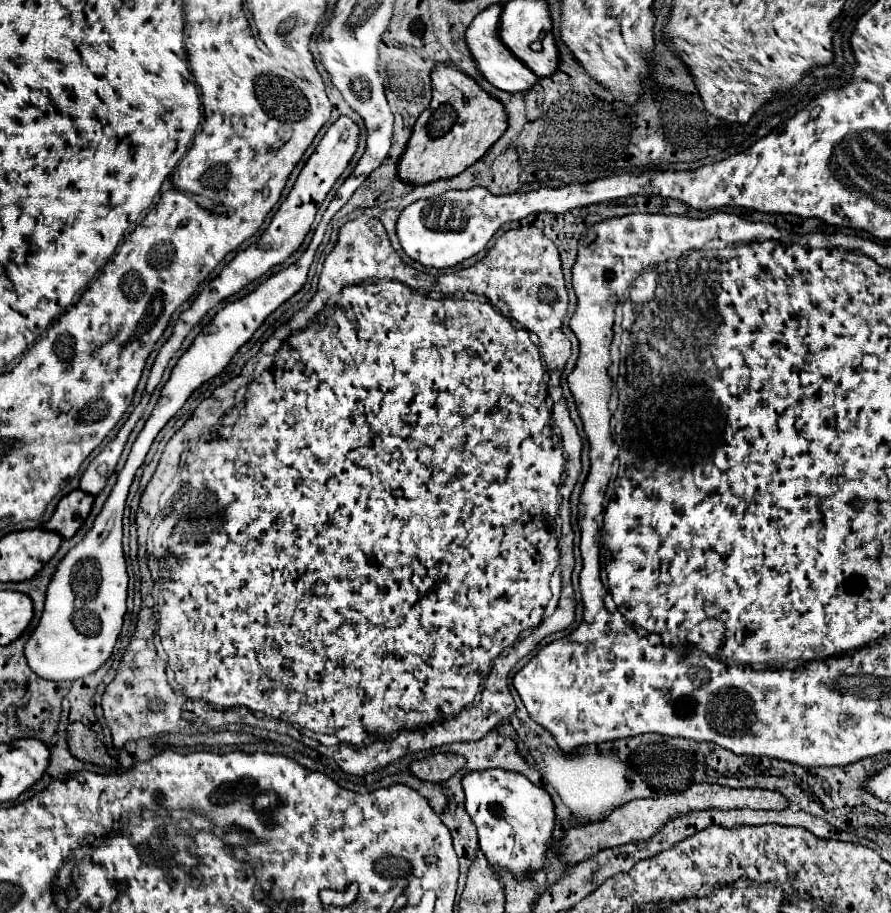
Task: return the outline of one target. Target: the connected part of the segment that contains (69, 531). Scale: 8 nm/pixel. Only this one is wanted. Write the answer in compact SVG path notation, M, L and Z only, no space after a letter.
M75 489L59 501L53 517L43 527L59 533L63 539L69 539L87 519L91 505L93 505L93 495L87 495L85 491Z

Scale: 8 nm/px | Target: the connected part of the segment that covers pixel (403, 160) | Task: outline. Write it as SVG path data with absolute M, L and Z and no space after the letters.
M439 63L431 73L431 87L431 105L423 111L423 115L417 117L407 147L397 163L399 179L411 185L451 179L463 173L469 165L481 159L507 129L503 105L457 67Z

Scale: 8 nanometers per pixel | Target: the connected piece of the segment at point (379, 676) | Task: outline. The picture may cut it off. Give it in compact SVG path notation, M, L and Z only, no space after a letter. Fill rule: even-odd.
M359 215L357 219L347 221L347 223L339 229L339 241L337 241L335 249L327 255L325 265L323 265L323 273L321 273L321 277L319 277L319 289L317 289L319 301L327 301L331 295L337 295L339 291L341 291L339 301L337 301L333 307L327 305L323 311L319 311L319 315L315 315L315 319L311 319L311 327L305 327L303 331L295 331L295 335L291 335L291 339L287 339L287 343L283 343L283 347L279 347L279 351L275 351L275 355L267 355L267 357L263 359L263 363L267 363L267 365L257 365L255 375L253 375L251 383L247 385L247 391L245 391L243 401L235 403L235 407L231 407L231 409L227 411L229 397L233 395L233 393L229 393L231 385L229 385L229 381L227 381L225 385L217 387L211 397L207 397L207 399L203 399L203 401L199 403L199 407L197 407L195 413L193 413L193 425L191 425L191 419L189 419L189 421L177 431L177 435L173 435L173 439L167 443L167 447L165 447L165 451L163 451L163 455L161 455L161 461L159 461L159 465L157 465L157 469L155 469L155 473L153 473L153 477L151 477L151 481L147 483L147 487L145 487L145 491L143 491L143 495L141 495L141 503L139 503L139 507L137 507L135 521L137 533L139 533L139 553L137 553L137 559L139 559L139 565L141 565L141 595L143 595L143 603L141 603L141 611L139 611L139 615L137 615L137 627L135 627L135 633L133 633L133 637L131 637L131 643L125 647L125 653L123 653L123 657L121 657L117 675L115 675L115 679L107 685L107 689L105 689L105 693L103 693L103 701L101 701L103 715L105 715L105 721L107 721L107 727L111 729L111 737L113 737L115 749L121 749L127 741L137 741L137 739L151 737L151 735L161 735L161 733L175 733L175 731L179 731L179 717L183 717L181 695L167 683L165 661L161 661L159 655L157 655L157 649L155 649L155 643L153 643L155 621L157 621L157 635L161 637L161 645L163 645L163 649L165 649L165 653L167 653L167 657L169 657L167 663L173 667L173 671L175 671L175 681L181 685L183 693L185 693L189 699L203 699L203 701L211 703L213 707L217 707L217 709L219 709L219 717L223 717L223 727L229 725L229 723L237 723L237 707L233 707L233 705L241 705L241 707L247 707L247 709L251 709L251 711L261 711L261 713L265 713L265 715L269 715L269 717L273 717L273 719L283 719L283 721L287 721L287 723L299 723L299 727L307 727L309 731L313 731L313 733L311 733L311 747L319 747L319 751L323 751L323 771L329 769L329 755L331 755L331 779L333 779L333 761L335 761L335 769L341 769L341 771L345 771L347 775L363 777L365 773L377 771L377 769L381 769L381 767L385 767L385 765L389 765L389 763L401 759L401 757L403 757L405 753L409 753L409 751L429 749L429 747L421 747L421 745L437 745L437 741L433 743L433 735L439 733L435 721L443 721L443 719L447 719L447 717L453 717L453 715L457 715L465 705L473 703L477 691L481 689L483 679L487 677L487 673L489 673L491 667L493 667L493 661L495 661L505 649L509 649L509 647L519 639L519 635L521 635L523 631L527 631L527 629L533 631L533 629L541 623L541 619L543 619L543 611L545 611L545 607L547 607L547 603L549 603L549 599L551 599L549 579L551 579L551 573L555 571L555 567L557 567L557 563L559 563L557 535L555 535L555 519L557 519L557 509L559 509L559 501L557 501L559 495L561 495L561 499L563 499L561 509L559 509L559 515L561 515L561 519L563 519L563 533L561 533L561 539L559 539L559 549L563 551L563 563L561 563L561 567L563 567L563 573L561 573L561 575L563 575L563 591L561 591L559 607L557 607L557 611L555 611L551 617L543 619L543 623L541 623L527 639L517 641L511 655L527 655L543 637L547 637L547 635L551 635L551 633L557 633L557 631L561 631L561 629L567 629L567 627L573 623L573 619L575 619L575 599L573 599L573 587L571 587L571 571L573 571L573 529L571 529L569 497L571 497L573 487L575 487L575 483L577 483L577 479L579 479L579 473L581 473L583 441L581 441L581 437L579 437L579 433L577 433L575 423L573 423L571 417L569 417L567 403L565 403L565 399L563 399L561 385L559 385L561 371L563 371L567 359L571 357L571 343L569 343L569 339L567 339L567 337L563 335L563 331L561 331L561 321L563 321L563 317L565 317L565 313L567 313L569 297L567 297L567 289L565 289L565 281L563 281L563 267L561 267L559 251L557 251L557 247L553 245L553 241L547 239L547 237L545 237L539 229L535 229L535 227L521 227L521 229L505 231L505 233L495 241L495 245L489 249L489 253L485 255L485 259L481 259L477 265L473 265L473 267L467 269L461 269L461 271L455 271L455 273L442 274L435 279L431 279L431 275L417 273L413 267L409 267L407 263L403 263L403 259L401 259L401 257L397 255L397 251L391 247L389 237L387 237L387 233L385 233L385 229L383 229L383 225L379 223L377 217ZM372 279L398 280L401 281L401 283L379 283L379 281L375 281L375 283L364 283ZM407 285L413 287L413 289L427 289L427 291L436 289L444 294L454 294L457 291L463 291L463 293L471 291L471 293L477 293L477 295L480 294L483 295L483 297L487 297L487 299L491 299L491 303L493 303L495 307L499 307L499 311L501 311L503 315L507 315L507 317L499 315L489 303L467 301L467 299L455 299L455 297L431 299L431 297L427 297L427 295L421 295L421 293L411 291ZM509 319L515 319L515 321L521 323L525 329L537 333L537 335L539 335L539 349L537 349L537 345L531 343L529 333L527 333L525 329L513 327L513 323L511 323ZM539 351L541 351L543 361L545 361L545 365L547 365L547 369L549 369L549 375L551 375L549 391L551 391L551 399L553 399L553 403L555 403L555 405L553 405L553 415L555 415L555 425L561 429L563 445L565 445L565 449L567 449L567 453L569 453L567 469L565 469L565 459L563 459L563 453L561 453L561 447L559 447L561 437L555 433L555 429L553 429L553 425L551 425L551 413L549 413L549 409L547 409L547 405L545 405L547 385L543 383L543 375L545 375L545 373L543 373L543 363L541 363ZM563 471L567 473L567 477L565 477L565 481L563 481L563 485L561 485L561 491L559 491L559 479L563 477ZM319 733L335 735L339 741L335 741L335 743L323 743L323 739L321 739Z

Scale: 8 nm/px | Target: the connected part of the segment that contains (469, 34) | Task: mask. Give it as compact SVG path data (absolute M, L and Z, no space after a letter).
M491 5L485 11L481 11L477 19L473 19L471 25L467 27L465 43L469 47L471 57L477 63L477 69L493 87L505 93L527 93L537 79L535 75L531 75L531 71L527 71L527 67L523 67L523 63L519 63L519 59L515 59L515 55L511 55L511 51L503 47L503 43L499 43L499 37L495 35L495 23L499 23L499 11L501 5Z

